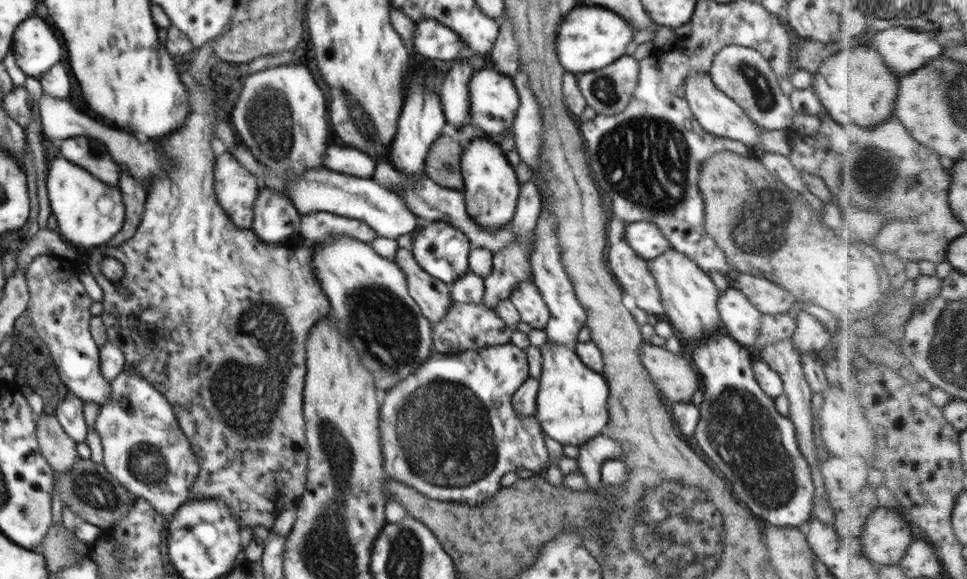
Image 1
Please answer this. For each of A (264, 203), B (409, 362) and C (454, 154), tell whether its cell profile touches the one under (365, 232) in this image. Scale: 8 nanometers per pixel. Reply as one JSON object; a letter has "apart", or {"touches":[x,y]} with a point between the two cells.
{"A":{"touches":[299,223]},"B":{"touches":[343,235]},"C":"apart"}

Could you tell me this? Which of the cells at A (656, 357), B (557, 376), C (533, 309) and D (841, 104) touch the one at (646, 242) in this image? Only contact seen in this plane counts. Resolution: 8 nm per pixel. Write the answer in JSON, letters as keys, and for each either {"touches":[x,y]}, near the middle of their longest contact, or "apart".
{"A":"apart","B":"apart","C":"apart","D":"apart"}

